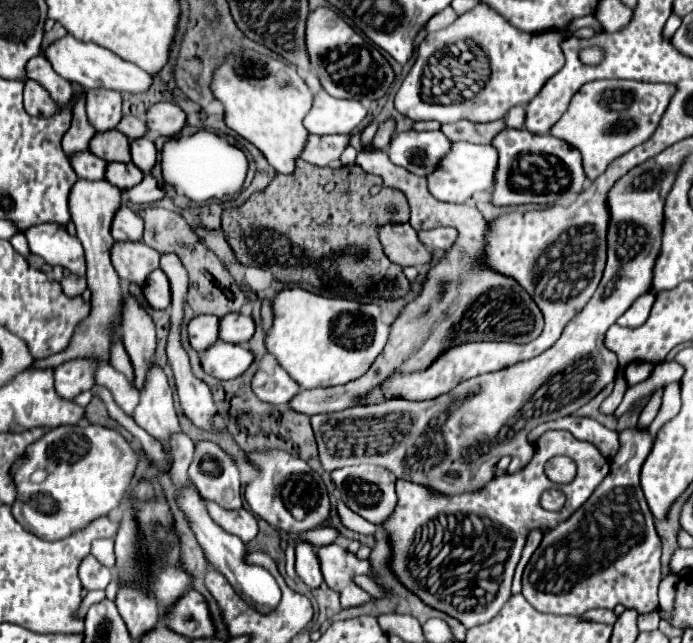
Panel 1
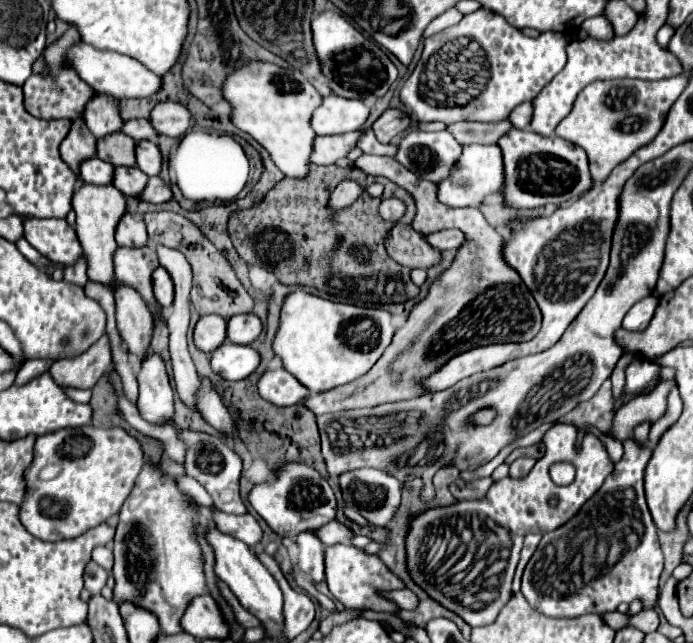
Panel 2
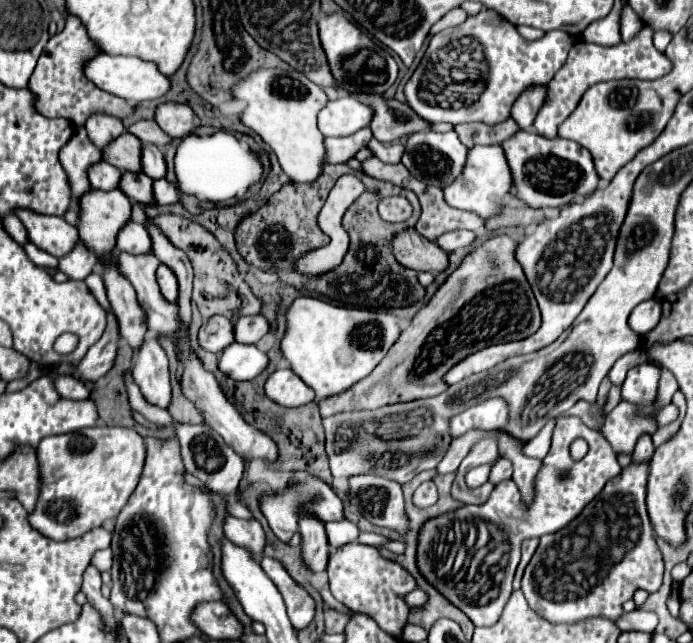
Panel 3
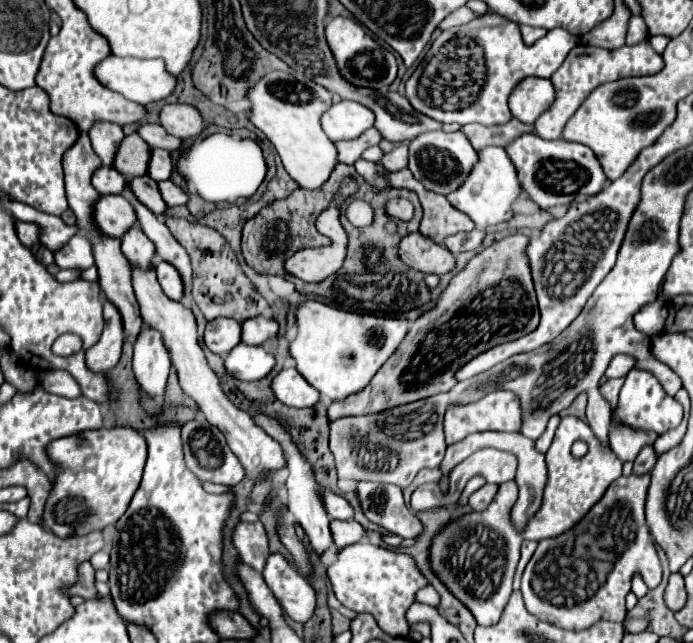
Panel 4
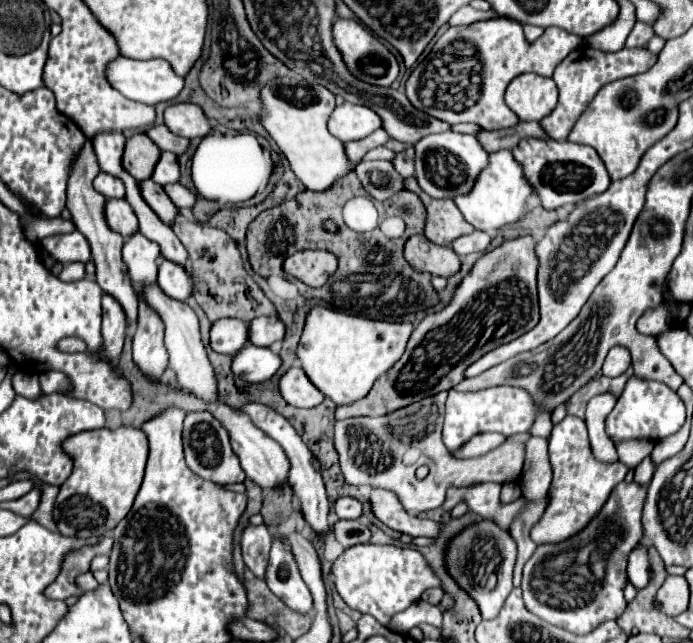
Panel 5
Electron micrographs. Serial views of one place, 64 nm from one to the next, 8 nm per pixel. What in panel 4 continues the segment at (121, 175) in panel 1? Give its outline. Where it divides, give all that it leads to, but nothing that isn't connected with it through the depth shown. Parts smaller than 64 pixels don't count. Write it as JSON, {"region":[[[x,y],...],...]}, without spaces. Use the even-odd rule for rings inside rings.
{"region":[[[142,176],[142,178],[132,178],[130,180],[130,188],[134,192],[134,196],[144,204],[148,206],[156,216],[160,216],[160,220],[166,220],[166,212],[168,212],[168,206],[164,206],[164,198],[160,196],[160,190],[158,190],[158,184],[150,178],[150,176]]]}

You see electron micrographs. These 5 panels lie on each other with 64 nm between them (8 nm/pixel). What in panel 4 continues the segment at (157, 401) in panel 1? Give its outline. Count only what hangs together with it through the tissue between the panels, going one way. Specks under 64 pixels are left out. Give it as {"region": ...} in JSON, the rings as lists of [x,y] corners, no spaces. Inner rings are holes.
{"region":[[[144,324],[134,342],[134,374],[142,390],[152,398],[162,398],[170,372],[170,356],[160,332]]]}

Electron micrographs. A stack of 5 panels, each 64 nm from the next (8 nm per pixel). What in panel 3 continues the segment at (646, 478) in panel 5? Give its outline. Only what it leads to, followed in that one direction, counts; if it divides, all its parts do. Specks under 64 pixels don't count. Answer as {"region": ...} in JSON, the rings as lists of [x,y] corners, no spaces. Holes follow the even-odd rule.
{"region":[[[644,434],[644,436],[638,440],[638,444],[636,444],[636,450],[634,450],[632,458],[634,458],[634,462],[636,462],[636,464],[648,464],[648,462],[652,460],[652,456],[654,456],[652,440],[650,440],[650,436],[648,436],[648,434]]]}

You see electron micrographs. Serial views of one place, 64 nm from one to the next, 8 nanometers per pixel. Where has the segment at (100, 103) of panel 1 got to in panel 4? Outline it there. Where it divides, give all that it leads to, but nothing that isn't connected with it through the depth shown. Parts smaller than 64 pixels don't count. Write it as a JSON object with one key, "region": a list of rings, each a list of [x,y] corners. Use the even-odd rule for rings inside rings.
{"region":[[[100,122],[100,124],[94,124],[92,126],[92,130],[90,130],[88,136],[92,140],[94,152],[102,160],[102,166],[112,168],[112,160],[116,158],[116,148],[120,146],[120,140],[124,140],[122,128],[116,126],[116,124]]]}

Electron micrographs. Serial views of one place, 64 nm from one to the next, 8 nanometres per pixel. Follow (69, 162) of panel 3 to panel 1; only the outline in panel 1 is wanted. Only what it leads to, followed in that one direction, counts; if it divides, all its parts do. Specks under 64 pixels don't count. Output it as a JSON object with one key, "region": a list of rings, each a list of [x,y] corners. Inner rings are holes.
{"region":[[[80,98],[76,102],[76,108],[74,108],[72,126],[70,126],[70,130],[62,138],[62,150],[64,150],[64,154],[70,158],[76,152],[86,152],[94,134],[96,134],[96,130],[90,126],[90,122],[86,118],[84,98]]]}

